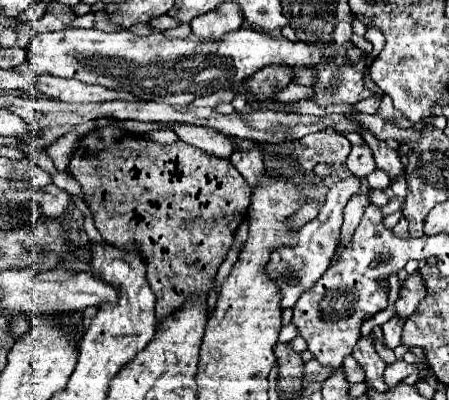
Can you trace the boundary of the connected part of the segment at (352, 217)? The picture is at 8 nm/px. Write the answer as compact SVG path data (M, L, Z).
M356 194L348 200L348 206L344 208L344 224L342 224L342 232L340 232L340 244L348 242L352 238L368 204L370 204L368 194Z

